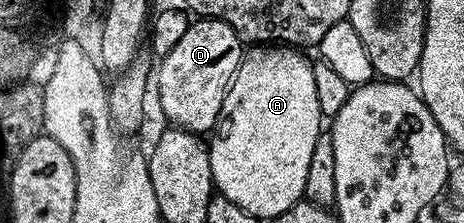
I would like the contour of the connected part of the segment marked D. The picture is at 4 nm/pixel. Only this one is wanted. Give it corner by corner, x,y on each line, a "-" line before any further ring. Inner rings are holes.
208,18
194,19
189,25
187,34
183,34
183,38
175,45
175,50
171,50
171,54
160,57
161,69
158,72
156,69
155,72
155,96
157,92
157,100
161,103
166,118
169,119
168,123
186,128
189,132
212,133
217,127
223,98
227,94
233,75
237,72
237,67
241,64
242,55
243,41
237,37
235,30
231,30
231,26
227,26
227,22

